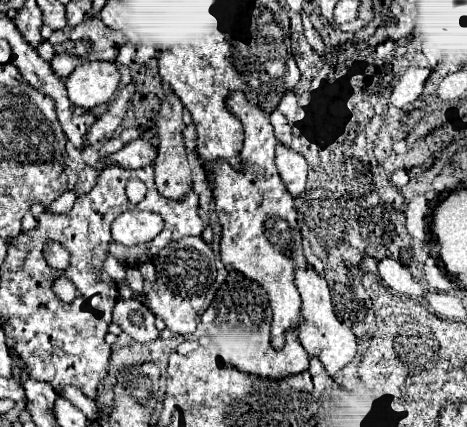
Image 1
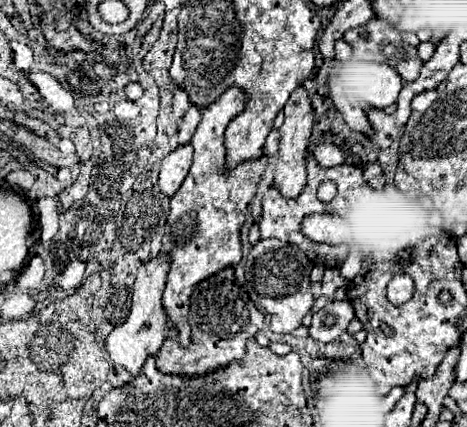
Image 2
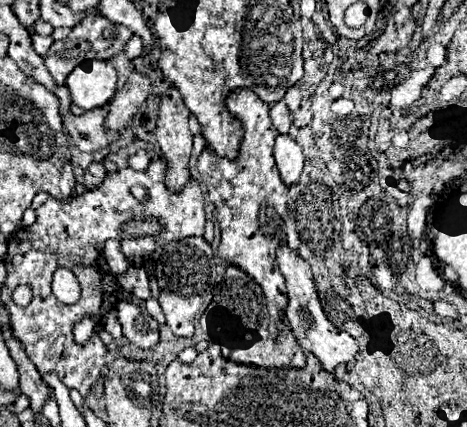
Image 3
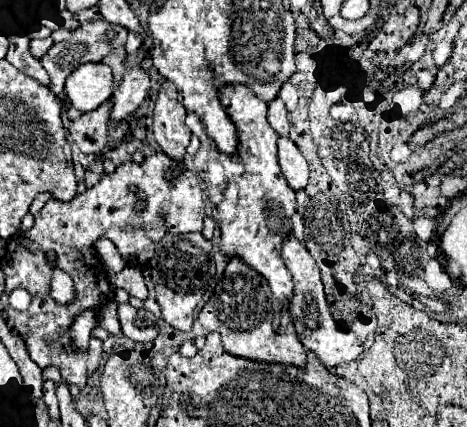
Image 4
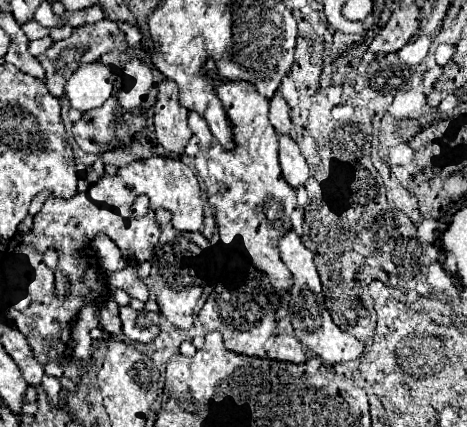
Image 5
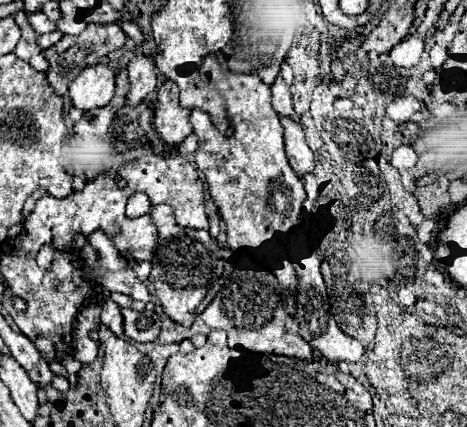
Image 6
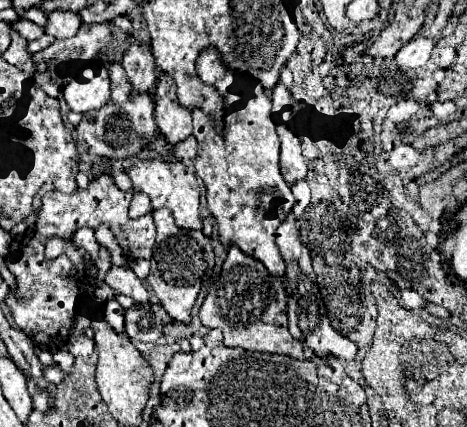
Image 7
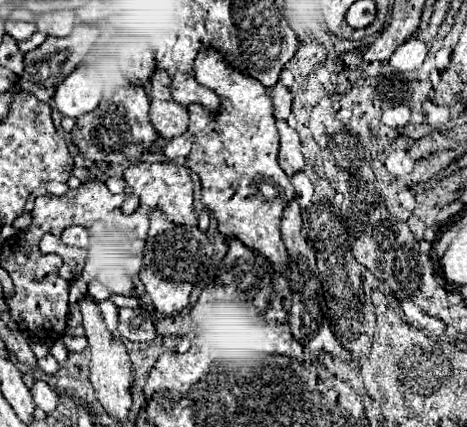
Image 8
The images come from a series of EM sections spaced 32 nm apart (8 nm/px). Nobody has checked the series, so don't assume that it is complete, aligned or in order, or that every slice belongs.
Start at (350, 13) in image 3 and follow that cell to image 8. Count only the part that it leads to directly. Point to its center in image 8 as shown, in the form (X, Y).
(361, 14)

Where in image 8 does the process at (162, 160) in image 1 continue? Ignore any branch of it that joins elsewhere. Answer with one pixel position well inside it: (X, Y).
(170, 119)

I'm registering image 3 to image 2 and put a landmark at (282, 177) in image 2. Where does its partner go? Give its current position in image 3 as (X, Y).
(184, 179)

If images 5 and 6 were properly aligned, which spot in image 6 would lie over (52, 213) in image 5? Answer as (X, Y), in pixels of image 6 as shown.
(44, 216)

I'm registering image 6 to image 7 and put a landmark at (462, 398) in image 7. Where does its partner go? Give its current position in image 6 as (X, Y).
(464, 402)

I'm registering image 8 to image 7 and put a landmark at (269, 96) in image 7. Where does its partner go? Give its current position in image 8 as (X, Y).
(269, 97)

